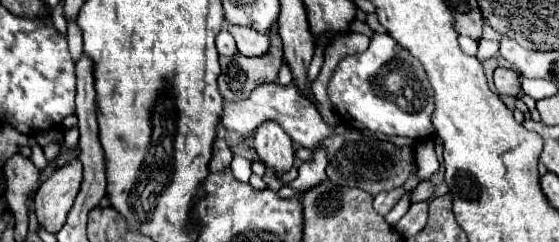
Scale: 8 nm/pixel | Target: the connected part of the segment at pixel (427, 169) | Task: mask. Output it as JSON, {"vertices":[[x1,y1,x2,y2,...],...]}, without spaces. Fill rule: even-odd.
{"vertices":[[426,139,426,141,420,141,416,145,416,163,418,163,418,177,424,181,428,179,430,175,434,175,438,171,438,159,436,159,436,153,434,153,434,143,432,139]]}

